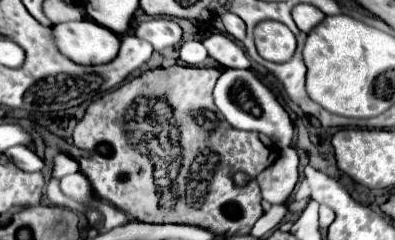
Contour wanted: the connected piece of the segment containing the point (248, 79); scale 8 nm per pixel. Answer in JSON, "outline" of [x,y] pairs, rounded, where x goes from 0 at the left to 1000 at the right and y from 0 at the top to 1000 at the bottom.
{"outline":[[[567,292],[542,367],[542,425],[582,525],[603,542],[643,542],[673,558],[704,617],[739,608],[744,517],[729,467],[714,450],[699,400],[643,317],[638,292]]]}

